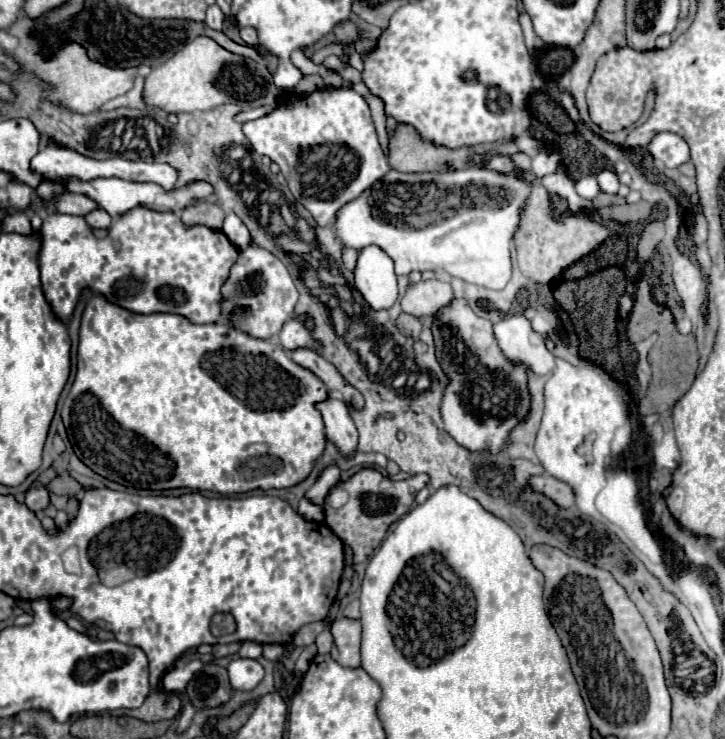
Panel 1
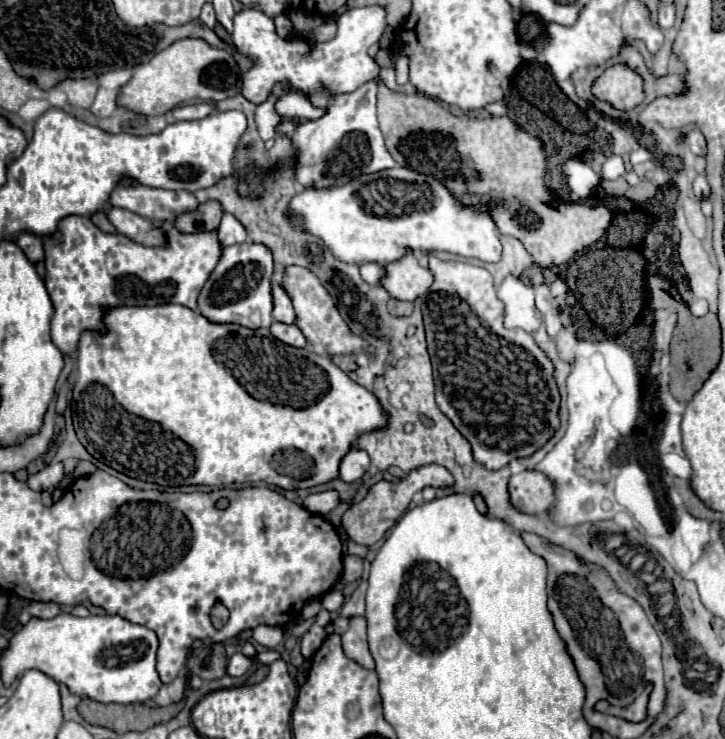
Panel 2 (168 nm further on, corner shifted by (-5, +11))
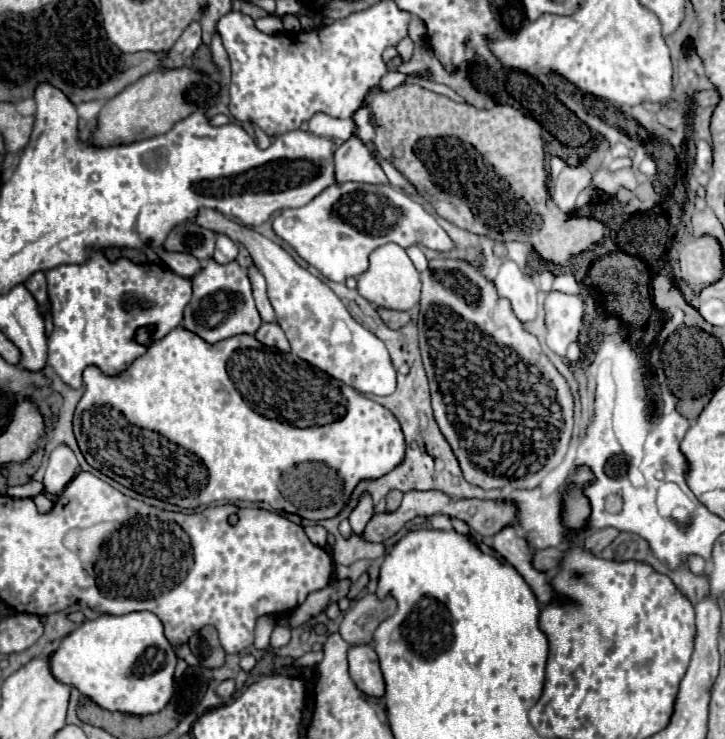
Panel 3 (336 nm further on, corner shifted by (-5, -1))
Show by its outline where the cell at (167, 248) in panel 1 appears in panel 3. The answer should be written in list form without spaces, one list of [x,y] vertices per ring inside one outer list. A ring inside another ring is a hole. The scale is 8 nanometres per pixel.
[[[91,250],[87,262],[83,264],[65,264],[47,270],[47,292],[53,312],[53,332],[49,336],[49,366],[55,374],[71,388],[81,388],[81,374],[89,364],[99,366],[105,374],[113,376],[129,368],[129,364],[145,352],[141,344],[133,340],[135,330],[141,326],[155,326],[153,338],[159,340],[169,334],[173,328],[181,326],[185,306],[193,294],[191,278],[183,278],[159,264],[135,264],[127,258],[119,258],[115,262],[107,260],[99,250]]]

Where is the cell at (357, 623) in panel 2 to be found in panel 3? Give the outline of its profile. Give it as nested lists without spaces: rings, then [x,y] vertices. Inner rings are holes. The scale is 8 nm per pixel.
[[[355,644],[349,648],[349,674],[357,688],[361,688],[365,694],[377,698],[385,694],[385,682],[373,646]]]

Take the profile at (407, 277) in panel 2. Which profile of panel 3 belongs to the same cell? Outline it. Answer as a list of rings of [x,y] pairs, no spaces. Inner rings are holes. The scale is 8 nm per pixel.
[[[385,244],[371,252],[369,256],[369,272],[361,274],[357,278],[357,292],[375,304],[377,308],[389,308],[389,310],[411,310],[419,302],[421,294],[421,280],[419,272],[413,266],[411,258],[399,244]]]

